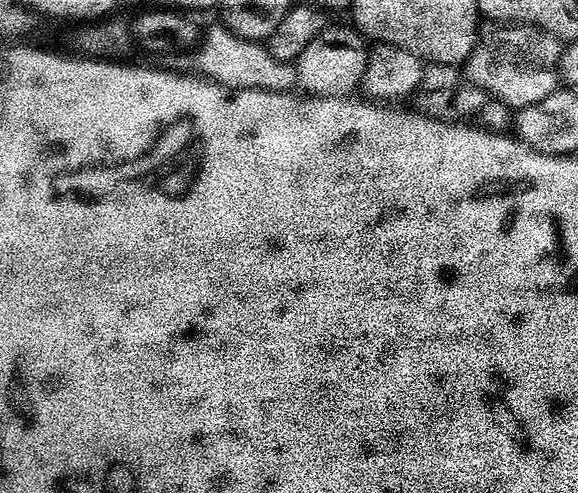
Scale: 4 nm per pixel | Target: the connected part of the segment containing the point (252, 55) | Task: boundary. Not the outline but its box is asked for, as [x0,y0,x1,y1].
[189,27,299,93]

